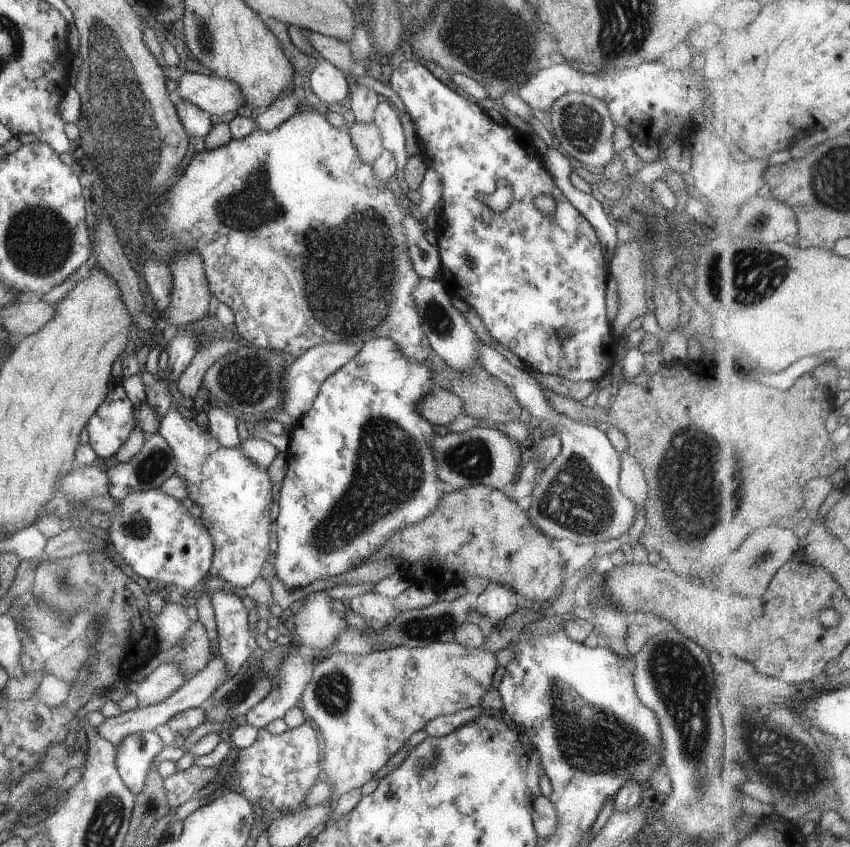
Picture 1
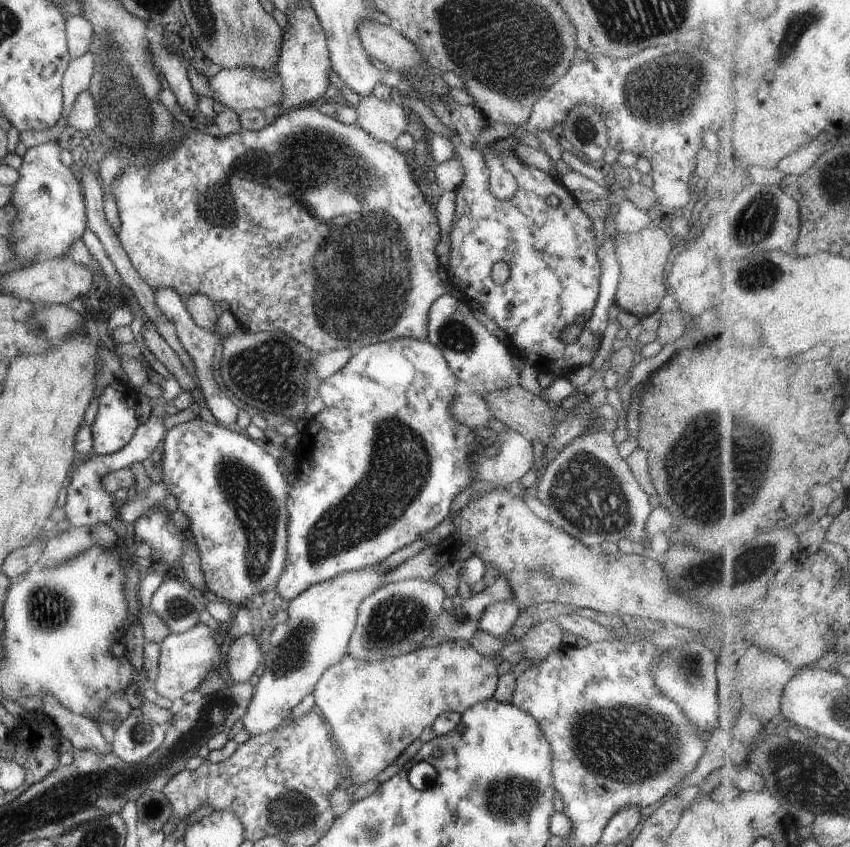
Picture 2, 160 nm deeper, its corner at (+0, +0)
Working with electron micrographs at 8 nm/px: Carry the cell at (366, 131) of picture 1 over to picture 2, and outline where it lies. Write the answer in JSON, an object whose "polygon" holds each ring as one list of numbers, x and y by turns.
{"polygon":[[372,93,361,97,354,111,354,124,369,136,386,143,391,143,405,131,411,117,405,107,396,104,393,99,384,101,375,98]]}

